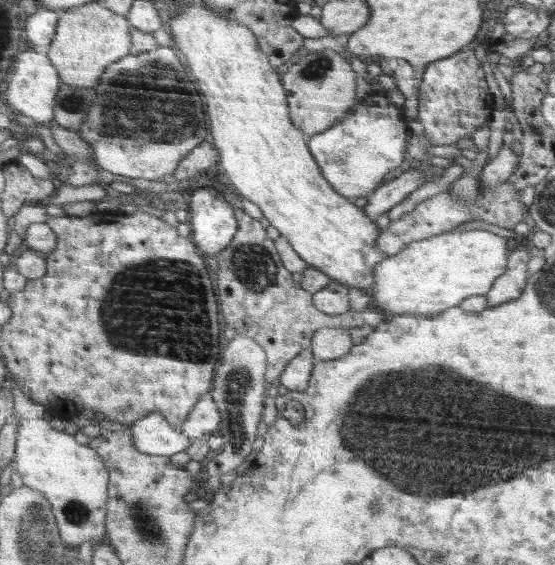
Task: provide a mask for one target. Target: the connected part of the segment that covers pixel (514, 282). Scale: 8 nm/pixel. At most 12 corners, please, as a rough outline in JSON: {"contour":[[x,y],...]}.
{"contour":[[512,249],[507,271],[493,284],[487,308],[524,291],[529,250]]}

